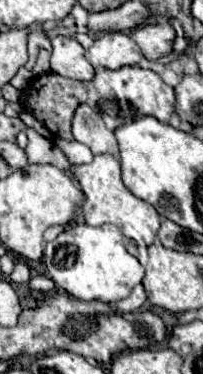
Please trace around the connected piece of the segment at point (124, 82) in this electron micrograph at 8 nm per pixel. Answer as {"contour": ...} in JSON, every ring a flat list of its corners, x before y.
{"contour":[[125,66,121,70,101,70,91,82,79,82,71,78,63,78,59,74,41,74,35,76,31,86,27,88,27,112,37,118,41,124,49,128,51,134,63,138,63,140,73,140,71,134,71,118,75,108,85,102,97,114,105,120,105,124,115,130,117,126,129,124,135,118,143,116,153,116,159,122,169,122,173,114,173,104,175,104,175,94,173,88,167,86,159,74,153,70,145,70,139,66]]}

